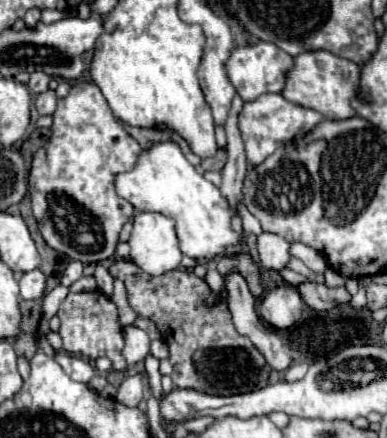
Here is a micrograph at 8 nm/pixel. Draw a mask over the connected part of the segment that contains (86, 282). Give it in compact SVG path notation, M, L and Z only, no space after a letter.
M81 277L79 281L75 281L69 291L75 291L75 293L81 293L81 291L93 291L97 285L95 285L95 279L93 277Z

